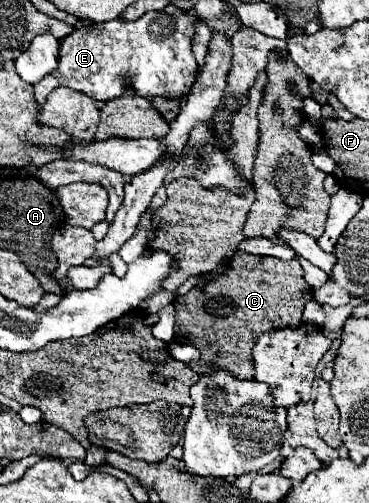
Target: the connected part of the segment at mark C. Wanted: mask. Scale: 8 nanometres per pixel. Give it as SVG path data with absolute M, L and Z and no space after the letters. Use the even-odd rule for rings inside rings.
M237 253L219 279L209 281L203 289L193 287L175 301L175 341L193 343L209 365L219 365L239 379L253 379L251 349L257 337L275 329L299 327L303 307L311 299L313 291L305 285L299 261Z

